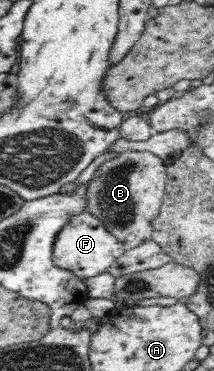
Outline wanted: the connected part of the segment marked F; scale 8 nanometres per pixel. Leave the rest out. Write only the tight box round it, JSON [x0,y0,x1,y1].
[53,212,126,280]

